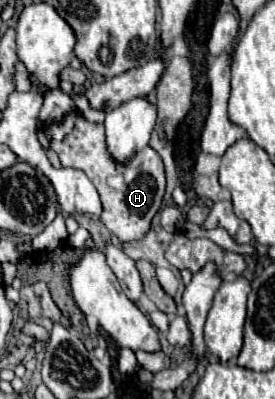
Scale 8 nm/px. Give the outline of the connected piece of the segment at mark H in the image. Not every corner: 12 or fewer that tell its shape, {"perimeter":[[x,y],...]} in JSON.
{"perimeter":[[102,124],[46,126],[62,166],[96,186],[102,224],[142,240],[160,210],[164,164],[146,146],[114,164]]}

